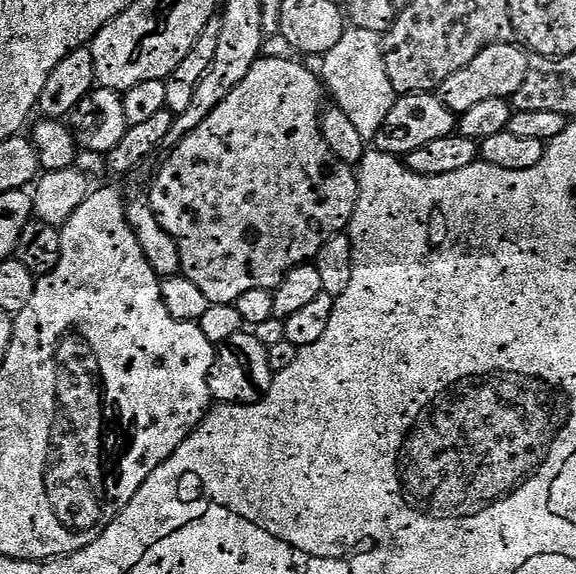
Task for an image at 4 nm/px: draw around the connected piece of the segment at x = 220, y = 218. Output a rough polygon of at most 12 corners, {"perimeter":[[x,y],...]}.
{"perimeter":[[288,57],[167,154],[150,204],[210,305],[276,290],[360,182]]}

